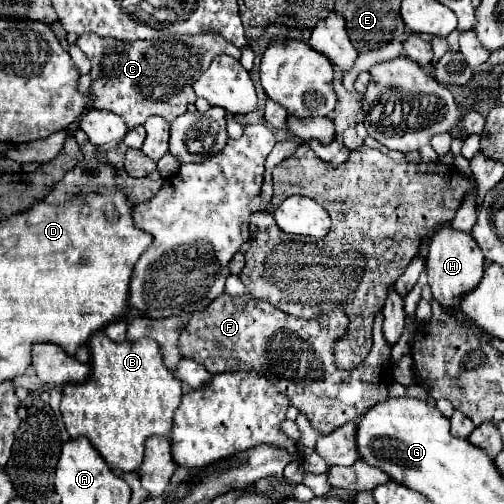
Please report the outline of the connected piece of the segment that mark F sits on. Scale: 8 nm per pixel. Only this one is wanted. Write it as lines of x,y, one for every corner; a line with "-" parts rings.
223,294
203,312
193,312
187,328
181,332
179,348
185,358
203,364
211,374
251,368
267,372
267,378
289,396
291,404
311,418
311,426
321,434
329,434
335,428
357,420
377,402
389,398
391,348
387,348
387,342
383,340
381,324
383,314
375,318
375,342
371,354
357,368
339,370
335,366
333,348
345,334
345,312
333,310
317,320
303,320
249,294

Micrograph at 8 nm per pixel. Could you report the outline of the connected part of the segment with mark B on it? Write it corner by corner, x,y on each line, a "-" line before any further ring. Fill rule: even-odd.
99,330
89,338
89,352
91,352
89,378
81,384
69,382
63,386
61,416
65,428
71,438
87,436
109,466
119,468
123,472
137,472
139,464
143,462
145,440
151,434
161,434
161,436
171,434
173,412
179,406
183,396
181,382
163,364
163,354
159,350
159,344
149,338
141,338
137,342
129,342
129,340
113,342
103,330

